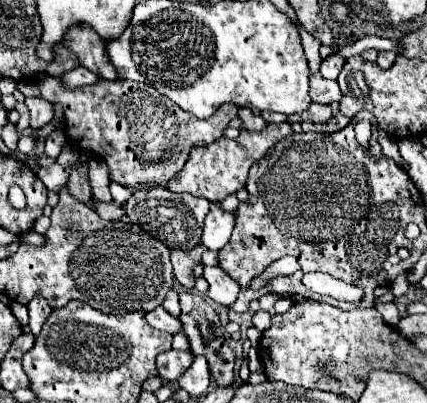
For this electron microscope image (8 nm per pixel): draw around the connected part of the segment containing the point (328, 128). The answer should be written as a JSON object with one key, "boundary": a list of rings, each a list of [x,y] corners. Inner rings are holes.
{"boundary":[[[336,114],[336,116],[332,116],[326,124],[302,122],[302,130],[304,130],[304,132],[310,132],[310,130],[314,130],[314,132],[338,132],[338,130],[344,128],[348,122],[350,122],[350,120],[348,120],[344,114]]]}

